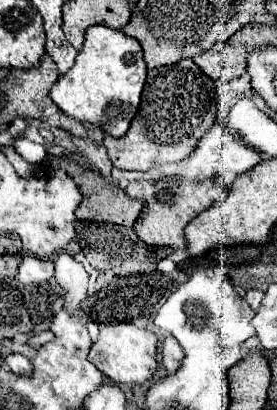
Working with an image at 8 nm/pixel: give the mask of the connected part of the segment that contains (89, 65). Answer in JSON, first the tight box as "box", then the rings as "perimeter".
{"box":[49,24,147,136],"perimeter":[[[97,24],[87,30],[85,44],[77,54],[75,64],[55,82],[49,96],[67,116],[81,122],[91,122],[103,128],[105,134],[125,136],[137,112],[145,78],[147,66],[139,42],[125,36],[121,30]]]}

